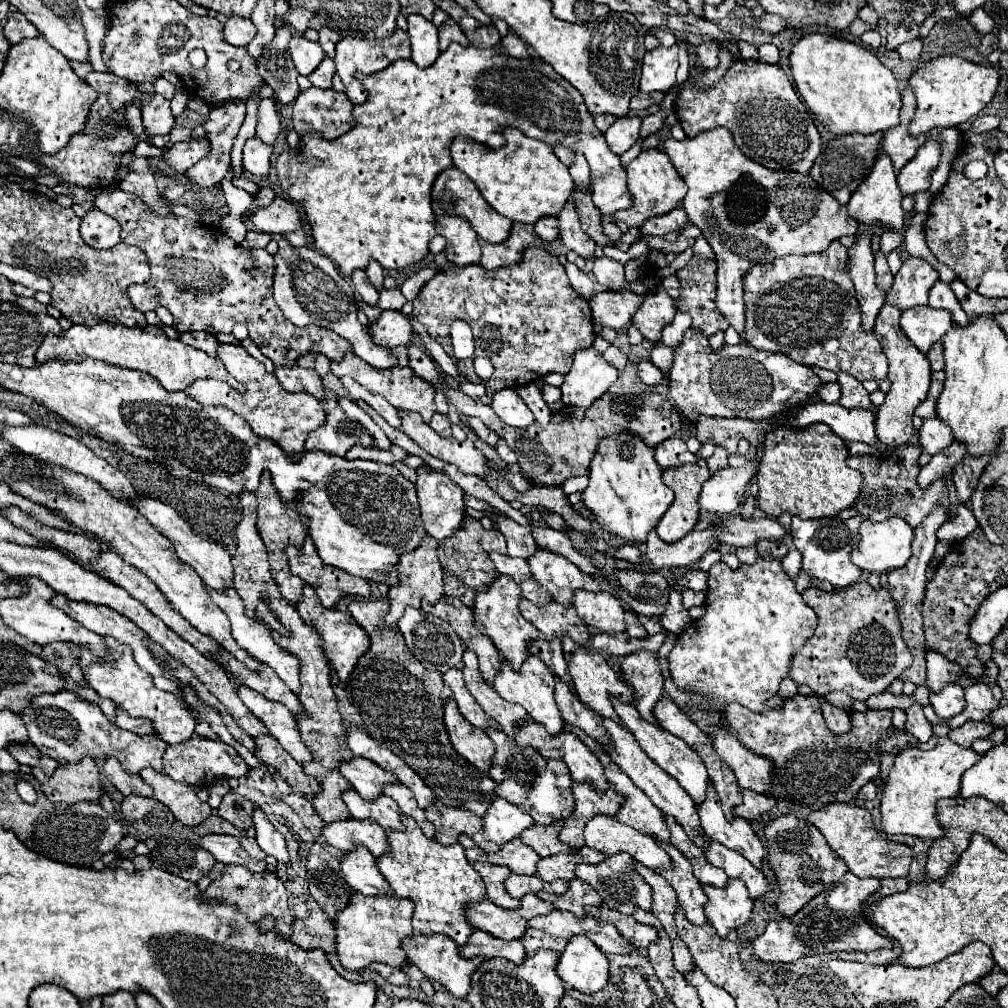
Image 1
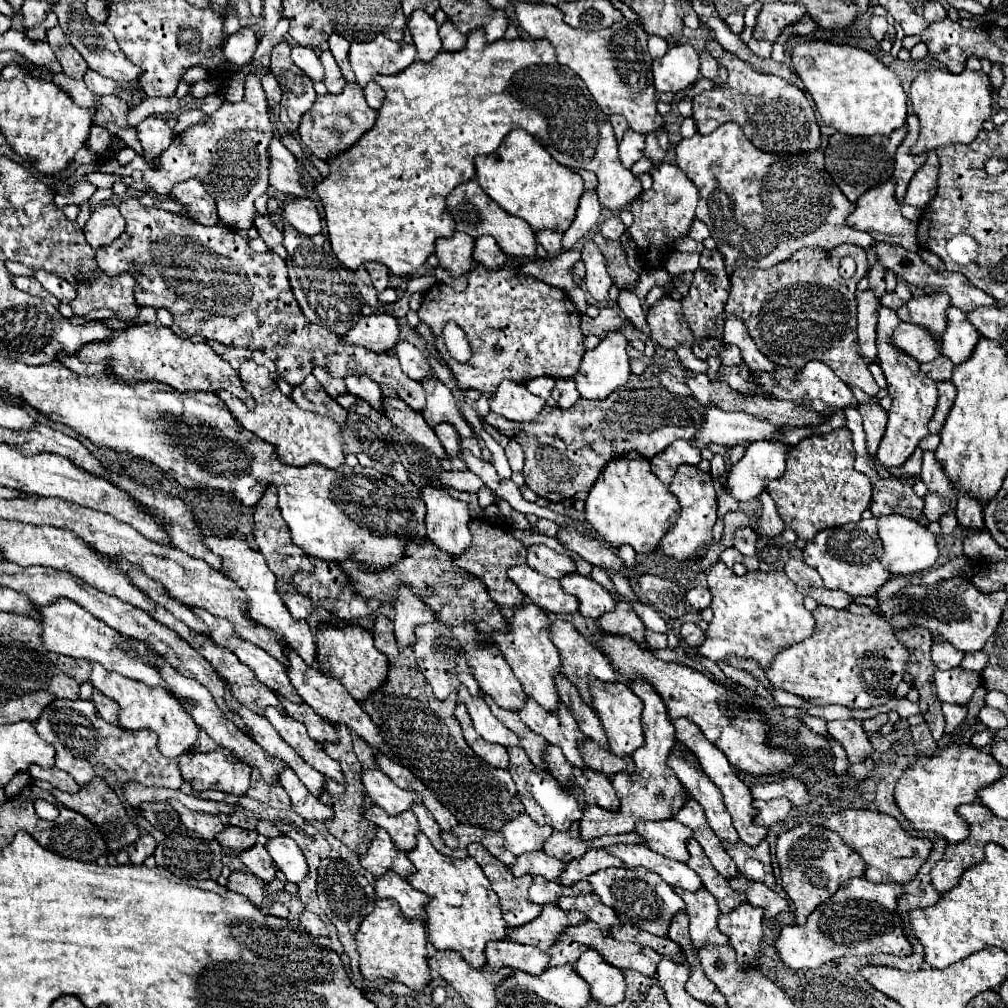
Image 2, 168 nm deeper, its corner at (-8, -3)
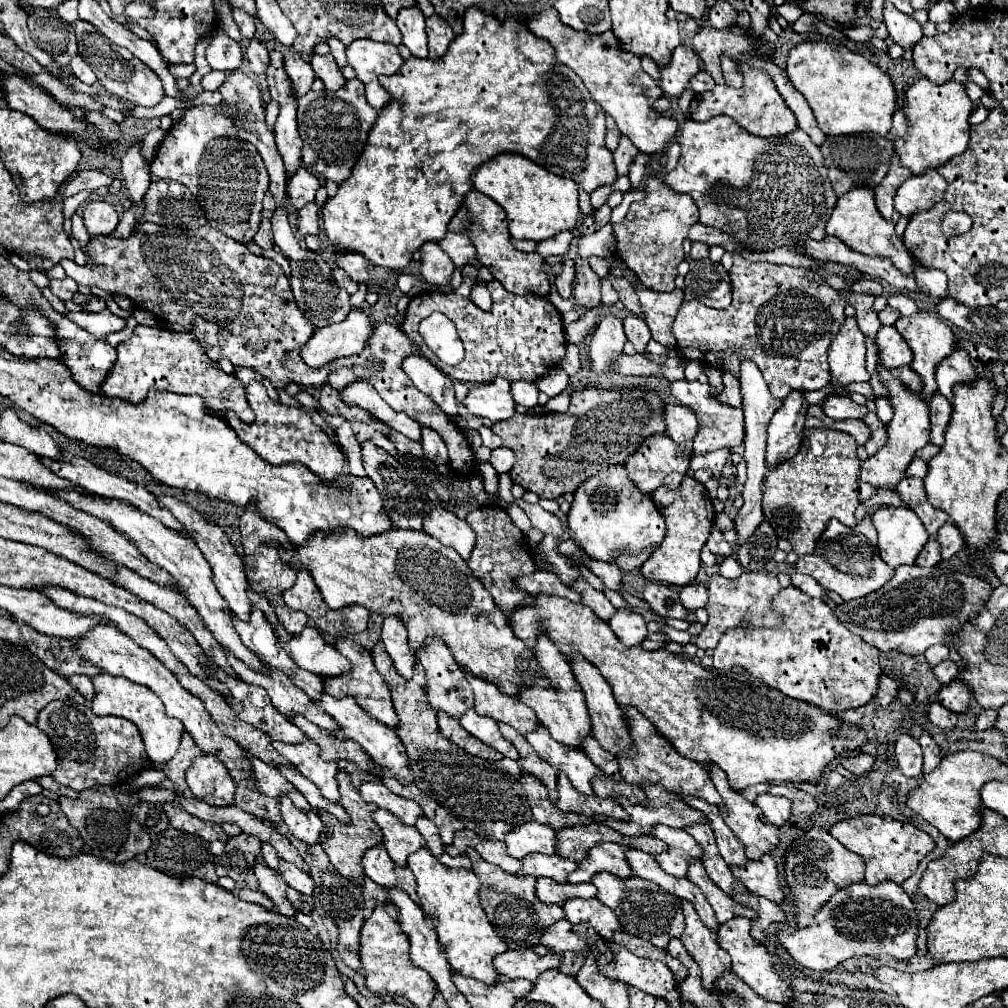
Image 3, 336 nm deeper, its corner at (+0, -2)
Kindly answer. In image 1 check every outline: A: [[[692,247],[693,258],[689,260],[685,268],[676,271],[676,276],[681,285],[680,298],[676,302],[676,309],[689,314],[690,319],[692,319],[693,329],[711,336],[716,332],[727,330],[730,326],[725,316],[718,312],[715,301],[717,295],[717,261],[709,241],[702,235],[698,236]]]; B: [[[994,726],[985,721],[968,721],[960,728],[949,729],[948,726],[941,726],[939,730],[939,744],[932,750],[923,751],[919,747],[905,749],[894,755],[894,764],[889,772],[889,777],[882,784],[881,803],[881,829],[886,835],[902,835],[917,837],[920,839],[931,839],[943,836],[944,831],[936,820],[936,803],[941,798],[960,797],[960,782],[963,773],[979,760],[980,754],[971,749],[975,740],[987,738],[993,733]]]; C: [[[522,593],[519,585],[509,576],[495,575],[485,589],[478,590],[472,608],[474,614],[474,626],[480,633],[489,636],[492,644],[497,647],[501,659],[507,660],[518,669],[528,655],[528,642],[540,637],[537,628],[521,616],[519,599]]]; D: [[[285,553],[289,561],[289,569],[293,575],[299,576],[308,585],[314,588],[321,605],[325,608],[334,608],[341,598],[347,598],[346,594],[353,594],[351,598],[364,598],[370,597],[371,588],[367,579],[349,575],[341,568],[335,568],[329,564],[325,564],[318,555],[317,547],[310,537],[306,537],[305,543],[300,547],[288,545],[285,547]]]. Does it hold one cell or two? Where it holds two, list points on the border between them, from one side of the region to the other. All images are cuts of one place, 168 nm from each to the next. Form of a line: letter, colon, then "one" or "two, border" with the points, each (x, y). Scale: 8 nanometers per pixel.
A: one
B: two, border (950, 729), (946, 734), (950, 739), (962, 747), (970, 748)
C: one
D: one

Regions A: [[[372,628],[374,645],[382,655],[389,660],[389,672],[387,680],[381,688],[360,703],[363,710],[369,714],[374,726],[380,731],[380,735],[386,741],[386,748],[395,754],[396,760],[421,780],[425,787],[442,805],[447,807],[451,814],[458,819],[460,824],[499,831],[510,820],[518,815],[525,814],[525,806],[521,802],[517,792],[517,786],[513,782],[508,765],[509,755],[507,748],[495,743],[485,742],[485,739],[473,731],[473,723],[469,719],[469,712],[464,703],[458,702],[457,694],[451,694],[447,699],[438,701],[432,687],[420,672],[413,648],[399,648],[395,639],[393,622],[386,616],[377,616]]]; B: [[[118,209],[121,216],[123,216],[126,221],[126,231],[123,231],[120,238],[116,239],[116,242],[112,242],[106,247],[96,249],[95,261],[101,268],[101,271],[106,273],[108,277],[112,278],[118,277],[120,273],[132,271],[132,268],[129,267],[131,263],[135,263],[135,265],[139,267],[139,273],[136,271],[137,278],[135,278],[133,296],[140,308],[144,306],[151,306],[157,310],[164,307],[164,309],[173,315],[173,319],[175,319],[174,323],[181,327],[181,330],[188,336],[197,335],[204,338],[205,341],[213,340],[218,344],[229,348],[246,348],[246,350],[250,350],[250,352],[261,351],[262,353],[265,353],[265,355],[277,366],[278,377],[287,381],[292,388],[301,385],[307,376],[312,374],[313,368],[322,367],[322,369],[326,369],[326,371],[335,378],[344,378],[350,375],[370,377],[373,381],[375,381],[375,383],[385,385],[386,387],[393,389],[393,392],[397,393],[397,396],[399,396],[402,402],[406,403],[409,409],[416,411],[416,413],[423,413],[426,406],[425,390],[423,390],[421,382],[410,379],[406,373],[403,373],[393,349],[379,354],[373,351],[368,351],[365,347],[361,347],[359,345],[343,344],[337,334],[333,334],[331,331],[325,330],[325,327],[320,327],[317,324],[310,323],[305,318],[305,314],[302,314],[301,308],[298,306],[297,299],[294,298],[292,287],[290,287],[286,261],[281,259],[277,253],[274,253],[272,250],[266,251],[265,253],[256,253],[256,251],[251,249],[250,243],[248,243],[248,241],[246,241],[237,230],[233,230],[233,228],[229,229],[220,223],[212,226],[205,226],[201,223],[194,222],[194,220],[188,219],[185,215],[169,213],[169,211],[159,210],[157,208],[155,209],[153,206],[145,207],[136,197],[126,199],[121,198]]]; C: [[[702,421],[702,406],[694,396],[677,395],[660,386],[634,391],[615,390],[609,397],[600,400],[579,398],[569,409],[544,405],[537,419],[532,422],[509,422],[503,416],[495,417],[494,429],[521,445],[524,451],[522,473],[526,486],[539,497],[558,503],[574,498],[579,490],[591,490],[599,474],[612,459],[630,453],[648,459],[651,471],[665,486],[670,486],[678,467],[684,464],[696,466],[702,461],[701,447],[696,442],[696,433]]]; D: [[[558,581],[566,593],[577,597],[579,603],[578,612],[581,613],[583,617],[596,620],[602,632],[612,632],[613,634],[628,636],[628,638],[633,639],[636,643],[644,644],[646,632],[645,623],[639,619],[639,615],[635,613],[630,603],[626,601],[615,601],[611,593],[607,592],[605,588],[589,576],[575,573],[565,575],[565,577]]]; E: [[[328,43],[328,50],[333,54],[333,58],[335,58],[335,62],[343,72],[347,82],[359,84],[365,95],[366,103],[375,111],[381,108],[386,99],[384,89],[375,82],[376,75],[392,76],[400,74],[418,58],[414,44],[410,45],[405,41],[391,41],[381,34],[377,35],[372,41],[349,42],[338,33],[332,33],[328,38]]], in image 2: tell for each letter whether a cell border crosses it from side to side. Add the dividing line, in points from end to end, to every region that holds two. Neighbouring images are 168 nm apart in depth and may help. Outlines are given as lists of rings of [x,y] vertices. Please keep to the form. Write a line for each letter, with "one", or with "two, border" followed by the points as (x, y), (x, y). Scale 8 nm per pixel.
A: two, border (458, 702), (454, 706), (453, 714), (466, 744), (490, 765), (507, 768)
B: one
C: two, border (698, 446), (679, 438), (649, 460)
D: two, border (618, 602), (612, 610), (604, 612), (595, 619)
E: two, border (350, 42), (348, 61), (356, 81)

